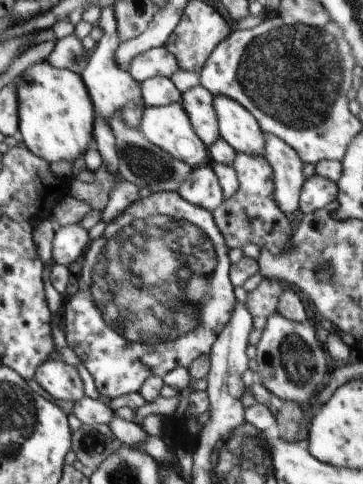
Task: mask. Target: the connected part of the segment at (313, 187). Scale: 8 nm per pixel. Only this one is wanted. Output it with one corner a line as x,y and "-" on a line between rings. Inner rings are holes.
314,174
302,186
299,209
304,214
318,211
336,201
338,192
337,182

